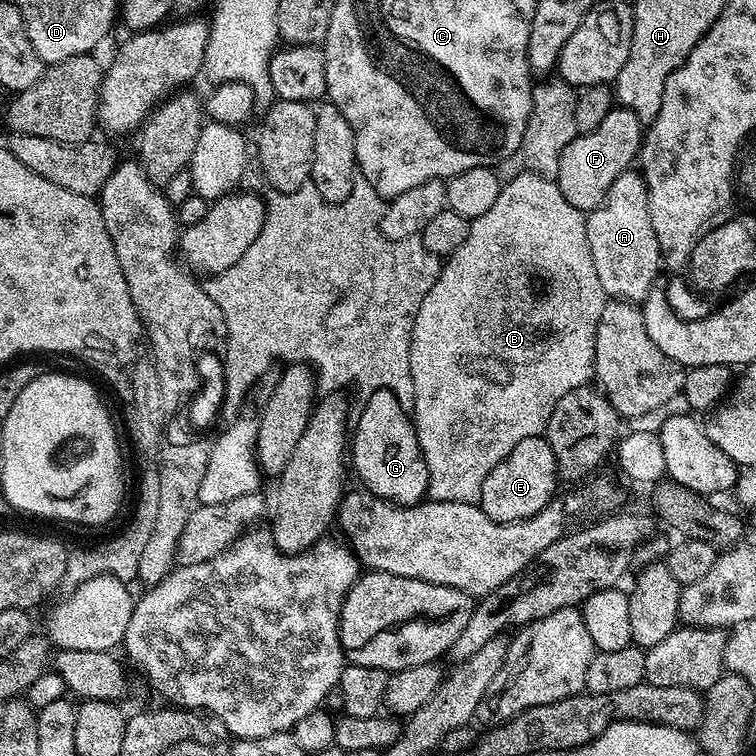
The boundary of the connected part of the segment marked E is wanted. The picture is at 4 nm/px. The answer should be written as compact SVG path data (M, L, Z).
M531 436L514 450L486 478L480 487L478 497L479 511L483 512L495 524L514 524L519 520L529 520L537 516L548 504L553 503L552 491L558 485L556 459L547 440L540 436Z

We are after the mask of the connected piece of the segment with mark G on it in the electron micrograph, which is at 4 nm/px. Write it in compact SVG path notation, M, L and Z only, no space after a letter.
M377 390L367 399L350 440L351 467L352 464L356 467L356 476L364 483L361 485L380 500L395 506L421 503L426 496L428 476L420 458L413 421L391 392Z

